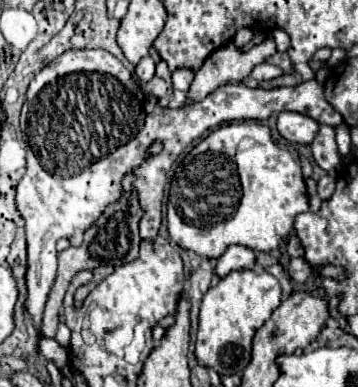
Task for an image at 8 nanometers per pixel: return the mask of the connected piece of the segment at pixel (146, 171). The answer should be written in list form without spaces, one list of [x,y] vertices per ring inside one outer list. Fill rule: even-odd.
[[[68,50],[60,54],[56,60],[52,60],[46,68],[42,68],[28,86],[26,102],[20,114],[20,128],[24,132],[28,168],[16,192],[16,206],[20,216],[26,222],[26,242],[28,242],[26,310],[28,314],[34,316],[36,330],[40,326],[46,296],[52,288],[52,262],[54,262],[56,242],[60,238],[68,238],[72,246],[80,246],[84,232],[90,226],[94,226],[94,222],[102,216],[102,210],[106,210],[110,202],[118,202],[124,196],[122,180],[126,174],[134,174],[132,194],[144,212],[138,222],[140,238],[152,242],[158,236],[158,230],[162,224],[160,210],[165,198],[166,172],[170,170],[174,160],[180,156],[180,152],[190,142],[200,138],[206,130],[222,122],[266,120],[270,114],[284,112],[284,110],[306,114],[316,122],[328,124],[328,126],[338,126],[342,122],[342,116],[334,112],[332,106],[324,100],[322,84],[318,80],[302,82],[294,88],[274,88],[274,90],[262,90],[262,88],[252,90],[242,82],[224,84],[224,86],[218,86],[200,102],[186,104],[182,108],[162,108],[158,104],[158,98],[150,94],[146,96],[136,84],[134,76],[124,68],[124,64],[112,54],[108,54],[106,50]],[[154,142],[162,144],[162,152],[150,154],[150,146]]]

